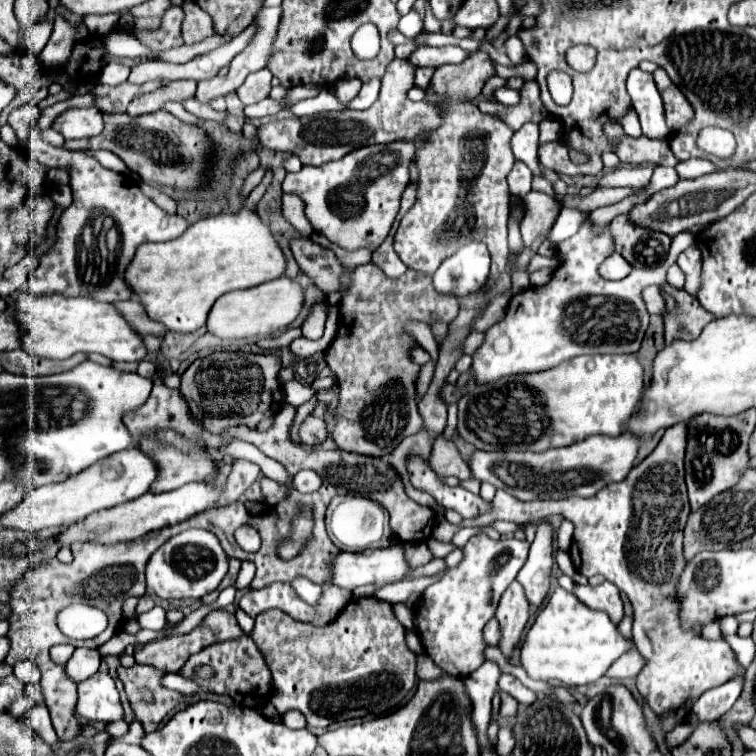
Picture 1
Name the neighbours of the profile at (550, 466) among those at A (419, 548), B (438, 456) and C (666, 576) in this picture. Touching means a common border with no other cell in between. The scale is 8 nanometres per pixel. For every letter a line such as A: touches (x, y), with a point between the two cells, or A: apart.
A: apart
B: touches (469, 470)
C: touches (565, 497)

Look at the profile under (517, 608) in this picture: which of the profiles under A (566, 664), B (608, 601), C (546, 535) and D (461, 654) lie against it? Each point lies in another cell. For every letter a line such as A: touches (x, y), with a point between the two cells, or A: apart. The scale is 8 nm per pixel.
A: touches (525, 630)
B: apart
C: touches (524, 592)
D: touches (501, 596)

